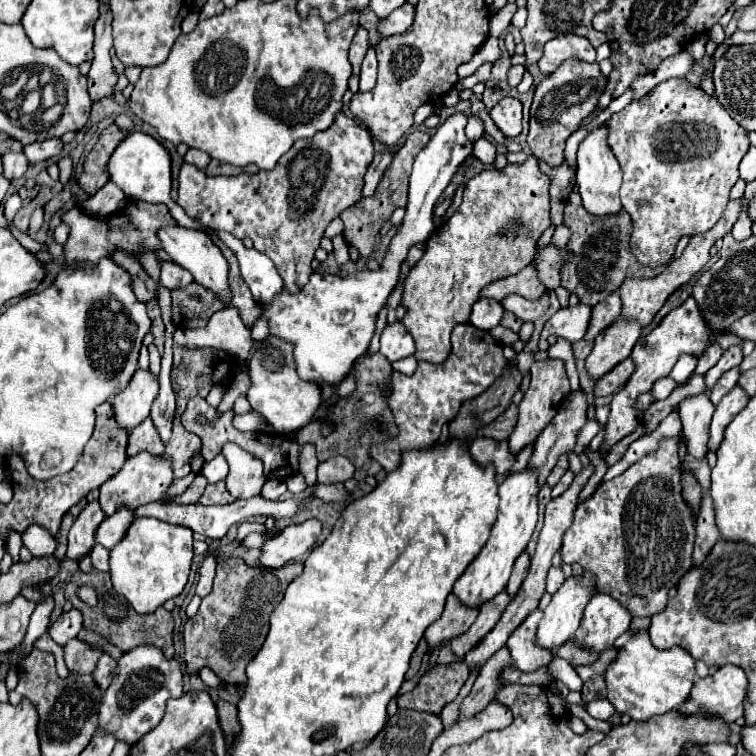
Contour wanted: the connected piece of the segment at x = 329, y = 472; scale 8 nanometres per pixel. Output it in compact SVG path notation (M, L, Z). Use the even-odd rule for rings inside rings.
M336 455L318 465L320 483L344 483L346 479L352 479L352 475L354 475L354 465L342 455Z

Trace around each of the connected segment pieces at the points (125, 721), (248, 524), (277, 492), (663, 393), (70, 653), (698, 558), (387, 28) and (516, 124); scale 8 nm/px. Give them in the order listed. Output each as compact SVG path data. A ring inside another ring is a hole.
M140 645L118 659L112 685L100 701L100 729L116 741L134 745L144 733L154 729L164 717L166 701L182 697L182 667L176 659L166 659L154 645Z
M244 521L244 523L240 523L238 525L238 541L242 541L246 535L250 535L254 531L264 533L264 525L262 523L256 523L256 521Z
M266 479L266 483L264 483L264 487L262 487L262 491L260 491L260 497L264 497L264 499L274 499L274 501L278 501L282 495L286 493L286 483L284 481L276 481L276 479Z
M664 377L664 379L656 381L656 385L654 385L654 389L652 389L652 395L654 395L654 399L664 399L664 397L668 397L676 387L680 387L676 381L672 381L670 377Z
M72 639L64 645L64 661L70 673L92 673L100 655L100 649L94 649L78 639Z
M704 495L698 511L696 521L696 543L694 543L694 565L700 565L714 543L718 541L720 533L716 533L716 519L712 517L712 497Z
M404 3L400 9L396 9L394 13L390 13L388 17L384 17L384 19L378 21L376 29L380 33L380 39L404 33L412 25L412 19L414 19L414 7L408 5L408 3Z
M514 97L502 99L492 111L490 117L494 119L496 127L510 139L520 135L522 131L522 103Z

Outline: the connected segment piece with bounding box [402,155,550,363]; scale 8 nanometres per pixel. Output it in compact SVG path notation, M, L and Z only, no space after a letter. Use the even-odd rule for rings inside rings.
M530 155L522 165L506 165L504 169L484 169L476 177L472 177L462 195L462 205L456 213L444 221L432 237L426 241L426 251L422 259L410 269L406 283L404 283L404 297L402 305L408 307L406 317L402 319L404 327L410 331L416 343L414 357L418 361L440 363L450 355L450 331L458 323L466 323L472 311L472 305L478 301L480 289L492 281L516 275L522 271L534 257L534 247L544 229L550 225L550 195L548 195L550 181L538 169L538 161ZM512 219L518 219L522 227L508 239L500 239L498 231L508 227Z

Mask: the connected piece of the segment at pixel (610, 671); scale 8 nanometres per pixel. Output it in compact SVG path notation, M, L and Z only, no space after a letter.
M640 629L632 635L632 639L618 649L616 659L608 665L604 673L608 695L606 699L614 705L616 711L628 713L632 719L650 719L654 715L664 715L676 707L680 707L692 691L696 679L694 659L684 649L668 649L658 651L648 639L648 631Z

